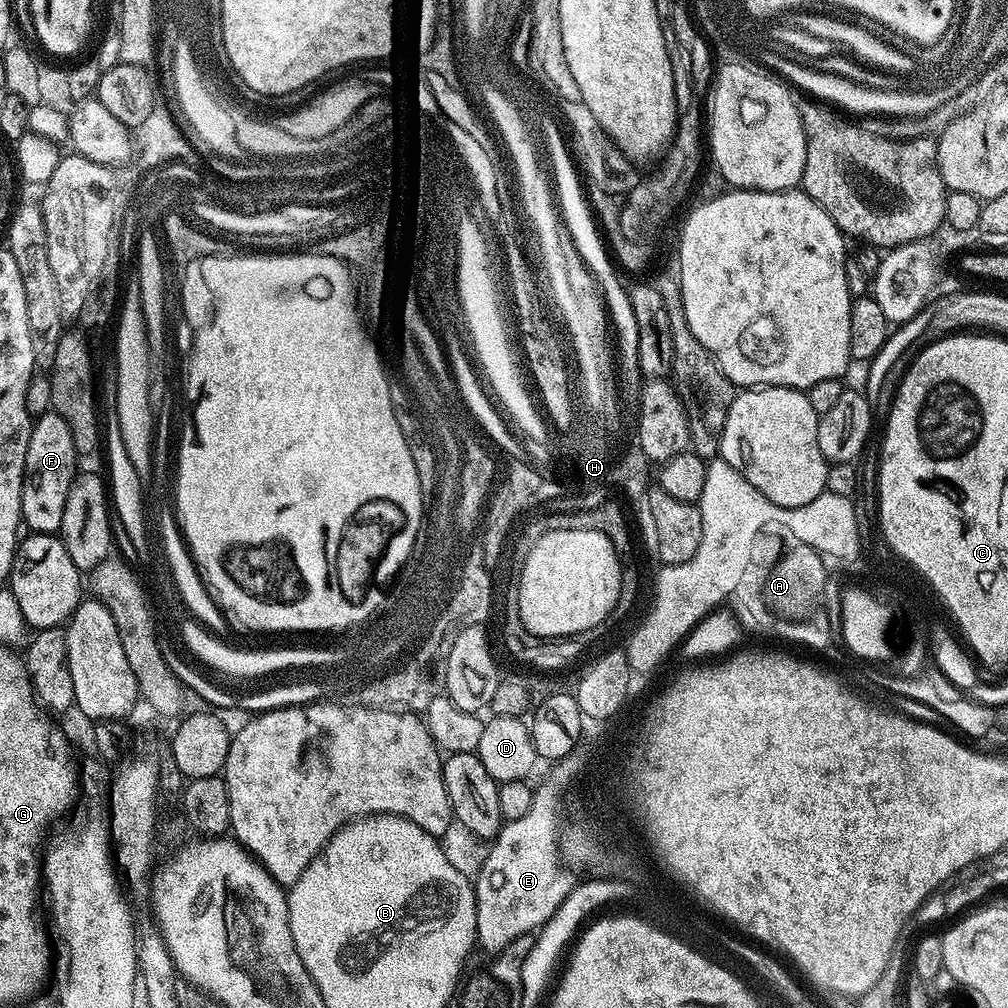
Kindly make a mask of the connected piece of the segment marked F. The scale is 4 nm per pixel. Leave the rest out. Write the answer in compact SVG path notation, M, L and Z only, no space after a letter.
M53 410L35 417L30 442L26 446L20 507L20 519L29 533L59 533L62 526L62 510L66 508L66 494L70 492L70 482L78 471L76 460L78 453L68 423Z

